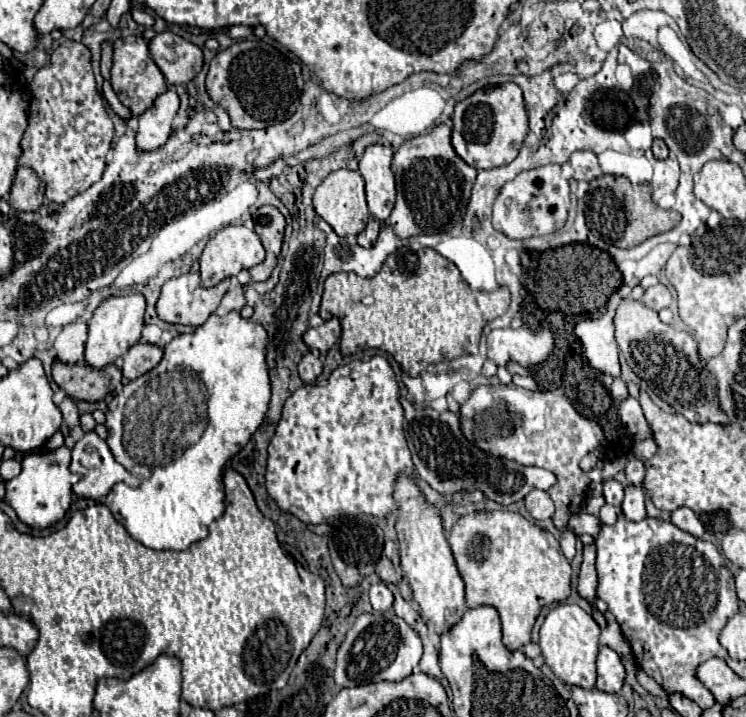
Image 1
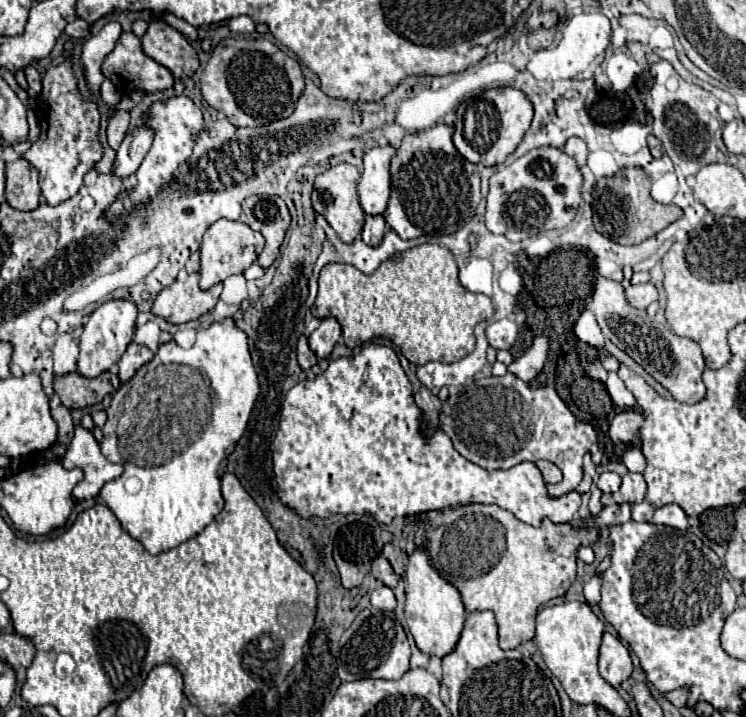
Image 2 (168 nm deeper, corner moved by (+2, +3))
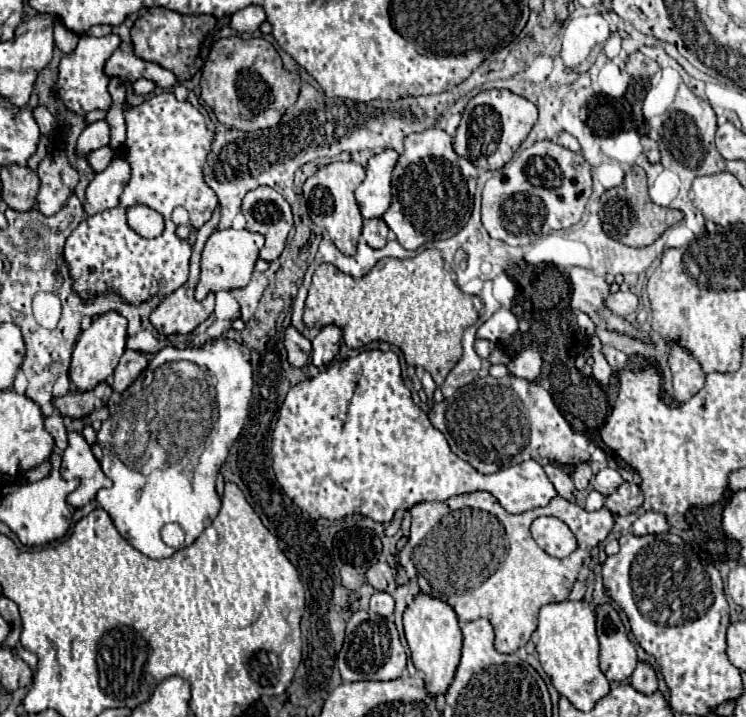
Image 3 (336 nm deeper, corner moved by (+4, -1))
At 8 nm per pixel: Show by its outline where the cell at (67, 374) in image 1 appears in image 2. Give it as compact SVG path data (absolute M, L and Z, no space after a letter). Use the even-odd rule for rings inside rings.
M108 371L94 379L88 379L80 373L66 373L54 377L54 391L62 399L64 407L74 409L102 403L108 393L114 393L114 385Z

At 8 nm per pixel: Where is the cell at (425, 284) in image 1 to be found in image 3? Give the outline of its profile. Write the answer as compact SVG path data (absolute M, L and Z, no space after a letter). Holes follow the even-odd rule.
M426 249L414 259L404 261L386 257L360 279L324 263L312 277L304 323L310 329L338 325L346 345L352 349L360 349L370 341L388 341L402 349L408 365L424 367L436 385L442 385L462 355L460 341L464 329L478 319L472 299L472 295L460 291L452 273L444 269L438 249Z

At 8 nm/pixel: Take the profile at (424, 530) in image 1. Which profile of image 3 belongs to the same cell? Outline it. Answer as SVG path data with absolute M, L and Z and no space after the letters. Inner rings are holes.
M418 593L414 605L410 605L404 613L404 635L410 647L410 657L414 667L418 671L424 671L426 675L424 681L428 695L436 699L438 695L446 693L460 663L460 649L462 649L462 633L454 609L440 599L432 599L424 593Z

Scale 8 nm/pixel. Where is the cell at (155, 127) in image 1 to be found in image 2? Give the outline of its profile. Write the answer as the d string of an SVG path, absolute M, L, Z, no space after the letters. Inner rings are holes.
M140 125L134 131L130 131L124 137L122 145L118 147L114 173L120 177L128 177L134 171L138 171L152 141L154 141L154 131L150 131L150 127L146 127L146 125Z

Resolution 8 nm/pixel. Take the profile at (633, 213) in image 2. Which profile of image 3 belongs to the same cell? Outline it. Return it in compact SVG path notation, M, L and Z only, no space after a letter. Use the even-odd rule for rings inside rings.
M630 167L630 171L624 177L622 187L610 189L602 195L602 227L604 231L630 247L646 247L652 245L670 225L678 223L684 219L682 211L676 209L666 209L666 207L658 207L650 201L648 197L648 187L646 187L646 175L642 167Z

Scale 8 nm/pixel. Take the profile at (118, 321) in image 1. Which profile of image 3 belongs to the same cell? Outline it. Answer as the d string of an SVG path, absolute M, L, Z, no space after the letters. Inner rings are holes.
M110 311L110 313L96 317L92 321L92 325L86 331L80 333L80 337L74 345L72 363L70 363L70 369L68 369L68 377L76 385L78 391L90 391L92 387L106 381L114 373L114 367L116 367L120 355L126 349L126 337L128 337L126 325L128 325L128 321L120 313Z

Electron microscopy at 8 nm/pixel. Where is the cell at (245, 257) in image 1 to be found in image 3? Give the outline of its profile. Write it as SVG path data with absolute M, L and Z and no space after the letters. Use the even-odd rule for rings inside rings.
M218 229L214 231L202 251L202 261L200 261L200 281L196 287L196 299L204 299L208 293L216 291L230 291L230 289L240 289L250 283L254 265L258 261L258 251L264 247L264 237L260 233L252 231L236 231L236 229Z

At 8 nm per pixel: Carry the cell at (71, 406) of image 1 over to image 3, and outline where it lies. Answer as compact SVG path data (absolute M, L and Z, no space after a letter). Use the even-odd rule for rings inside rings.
M56 411L56 415L50 415L44 419L44 427L46 431L54 437L54 445L64 451L68 441L66 441L66 429L64 429L64 423L62 423L62 415Z

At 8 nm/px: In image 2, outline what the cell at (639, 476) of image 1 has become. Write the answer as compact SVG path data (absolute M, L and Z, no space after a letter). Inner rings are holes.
M626 473L622 477L620 491L614 495L616 503L640 503L644 501L646 493L646 481L640 473Z

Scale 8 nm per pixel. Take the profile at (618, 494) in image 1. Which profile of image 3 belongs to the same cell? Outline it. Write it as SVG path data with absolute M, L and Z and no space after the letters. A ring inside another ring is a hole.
M606 467L606 469L600 469L596 473L596 481L594 481L594 489L600 491L604 497L608 497L612 491L616 491L620 485L622 485L622 477L616 469L612 467Z

